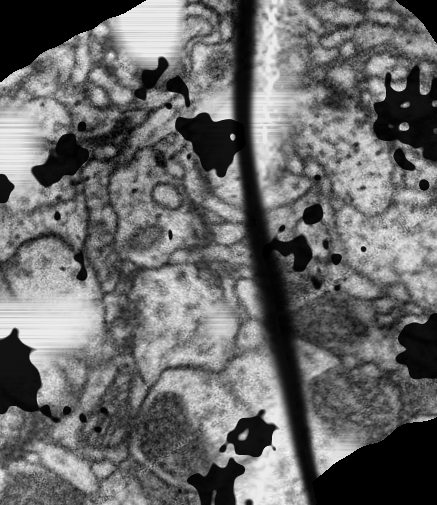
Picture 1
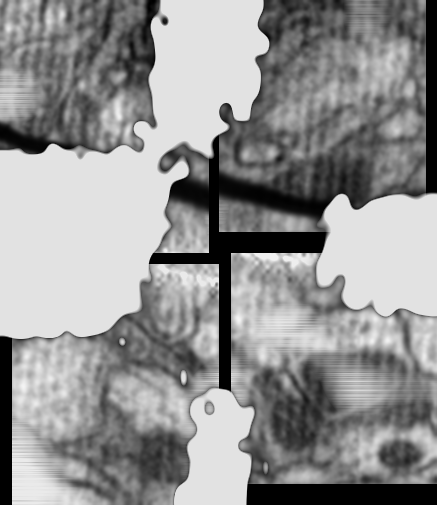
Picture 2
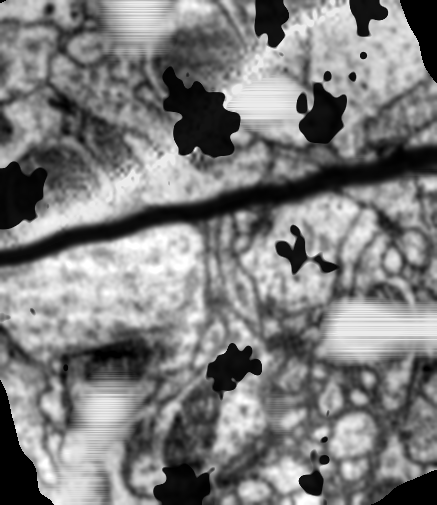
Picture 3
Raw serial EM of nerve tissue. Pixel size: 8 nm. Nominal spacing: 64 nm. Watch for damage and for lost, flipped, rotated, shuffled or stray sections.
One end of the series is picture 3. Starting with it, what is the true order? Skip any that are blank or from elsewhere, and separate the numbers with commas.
3, 2, 1

